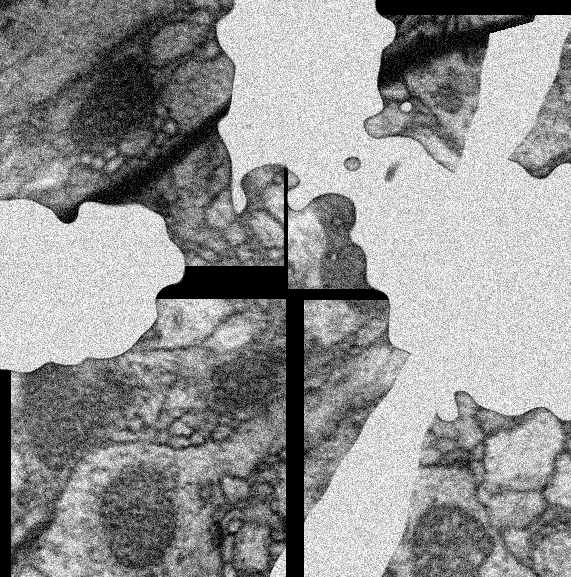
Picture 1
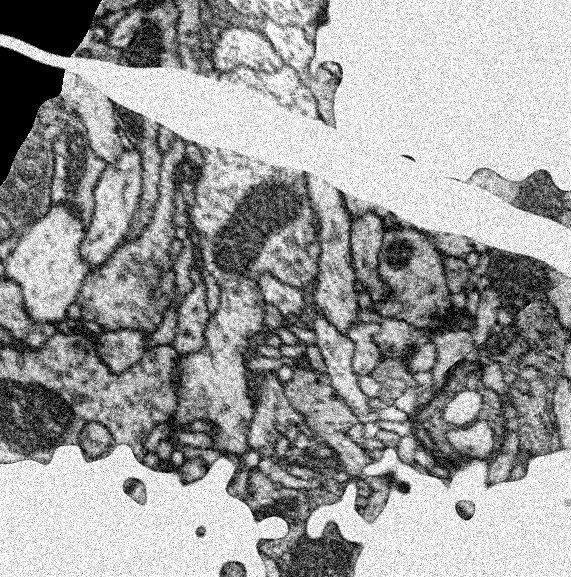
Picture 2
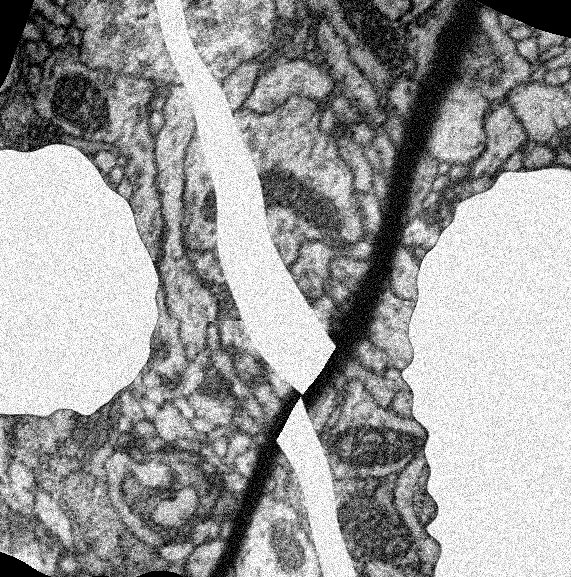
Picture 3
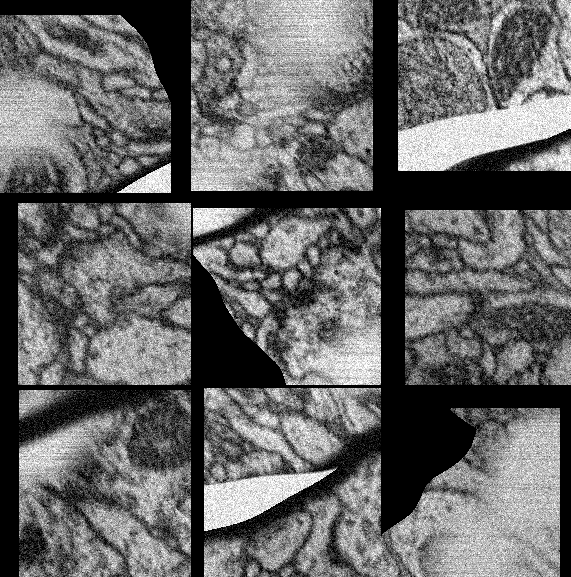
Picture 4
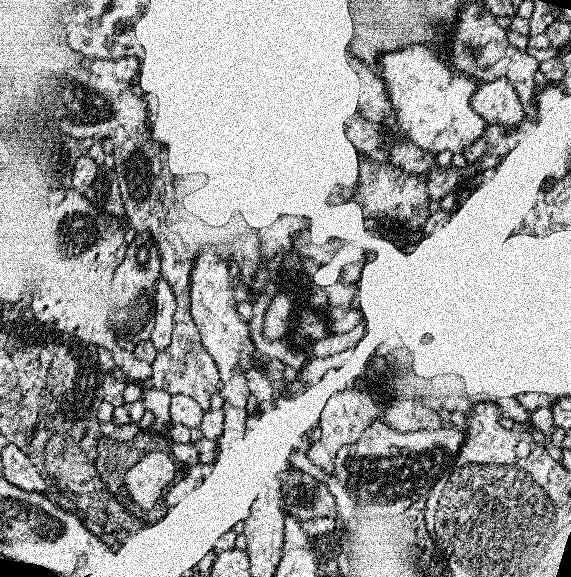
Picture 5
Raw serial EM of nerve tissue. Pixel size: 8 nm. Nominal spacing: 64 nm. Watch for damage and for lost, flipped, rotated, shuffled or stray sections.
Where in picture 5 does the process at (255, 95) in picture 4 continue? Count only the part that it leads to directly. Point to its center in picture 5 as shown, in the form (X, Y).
(136, 410)

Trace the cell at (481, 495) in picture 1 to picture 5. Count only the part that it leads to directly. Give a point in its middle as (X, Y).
(496, 100)

